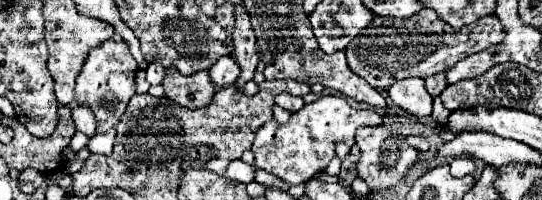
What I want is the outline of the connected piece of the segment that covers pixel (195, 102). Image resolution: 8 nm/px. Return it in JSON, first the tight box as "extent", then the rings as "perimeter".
{"extent":[162,67,214,109],"perimeter":[[[170,67],[170,75],[162,81],[164,97],[190,109],[200,109],[210,105],[214,95],[214,85],[210,83],[208,71],[201,71],[194,75],[178,75],[174,67]]]}

